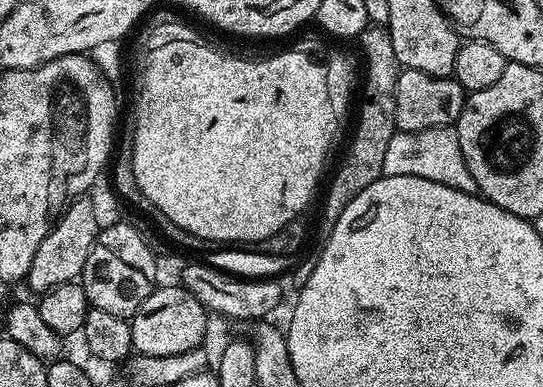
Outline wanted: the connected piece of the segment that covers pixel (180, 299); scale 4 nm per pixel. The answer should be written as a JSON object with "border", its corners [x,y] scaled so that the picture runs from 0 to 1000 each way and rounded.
{"border":[[[335,736],[289,739],[276,757],[276,767],[269,767],[269,778],[262,778],[262,788],[239,819],[245,866],[243,904],[276,922],[313,922],[320,912],[343,912],[343,902],[357,902],[378,884],[374,876],[383,855],[383,824],[387,827],[385,806],[378,804],[365,767],[352,762]]]}

